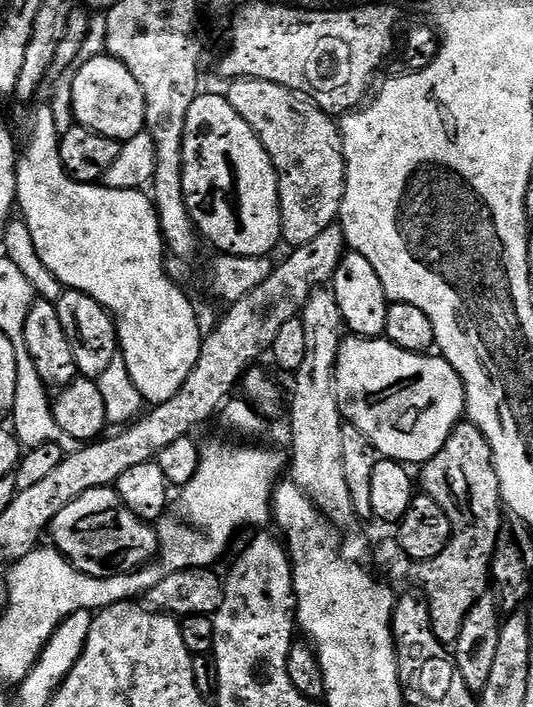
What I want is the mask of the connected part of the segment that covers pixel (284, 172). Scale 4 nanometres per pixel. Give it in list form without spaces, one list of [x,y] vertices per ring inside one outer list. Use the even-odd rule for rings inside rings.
[[[244,78],[233,80],[227,85],[226,95],[230,106],[246,118],[250,130],[256,132],[256,136],[267,150],[276,171],[276,181],[280,191],[280,234],[283,243],[289,249],[301,248],[322,230],[337,223],[342,198],[346,190],[346,162],[344,161],[344,143],[340,137],[339,123],[325,109],[316,107],[311,100],[292,92],[286,86],[278,86],[274,82]]]

